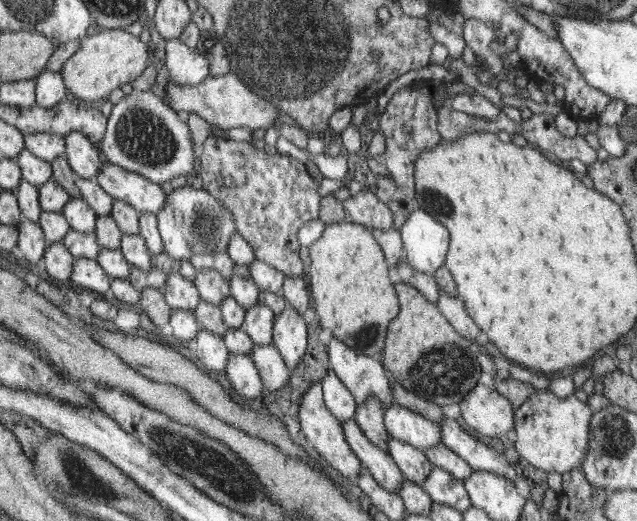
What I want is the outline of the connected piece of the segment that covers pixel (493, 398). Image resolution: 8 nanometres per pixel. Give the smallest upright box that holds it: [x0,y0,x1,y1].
[458,385,514,438]

